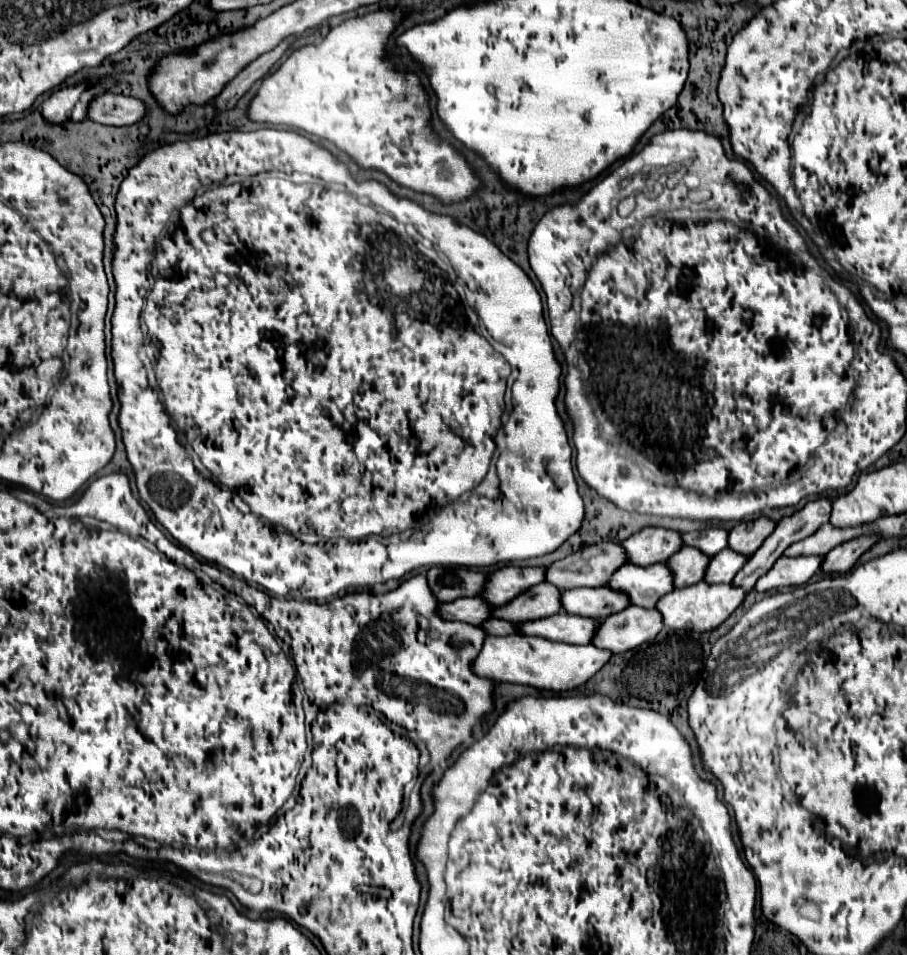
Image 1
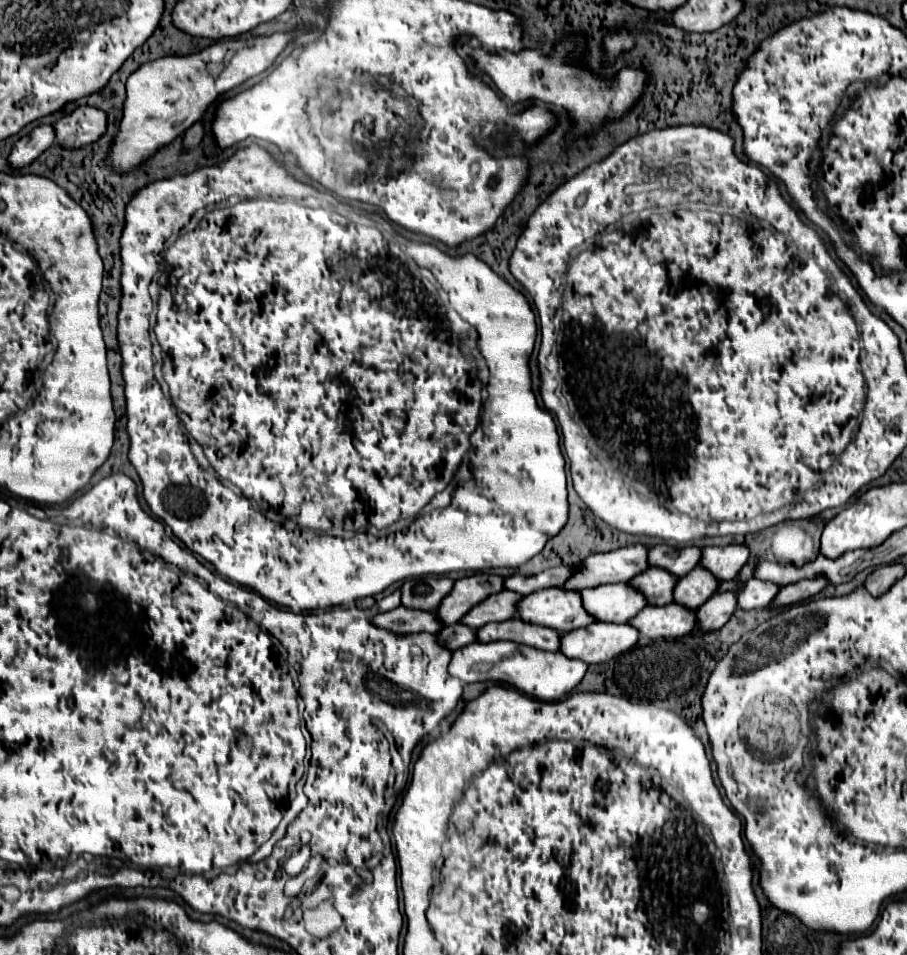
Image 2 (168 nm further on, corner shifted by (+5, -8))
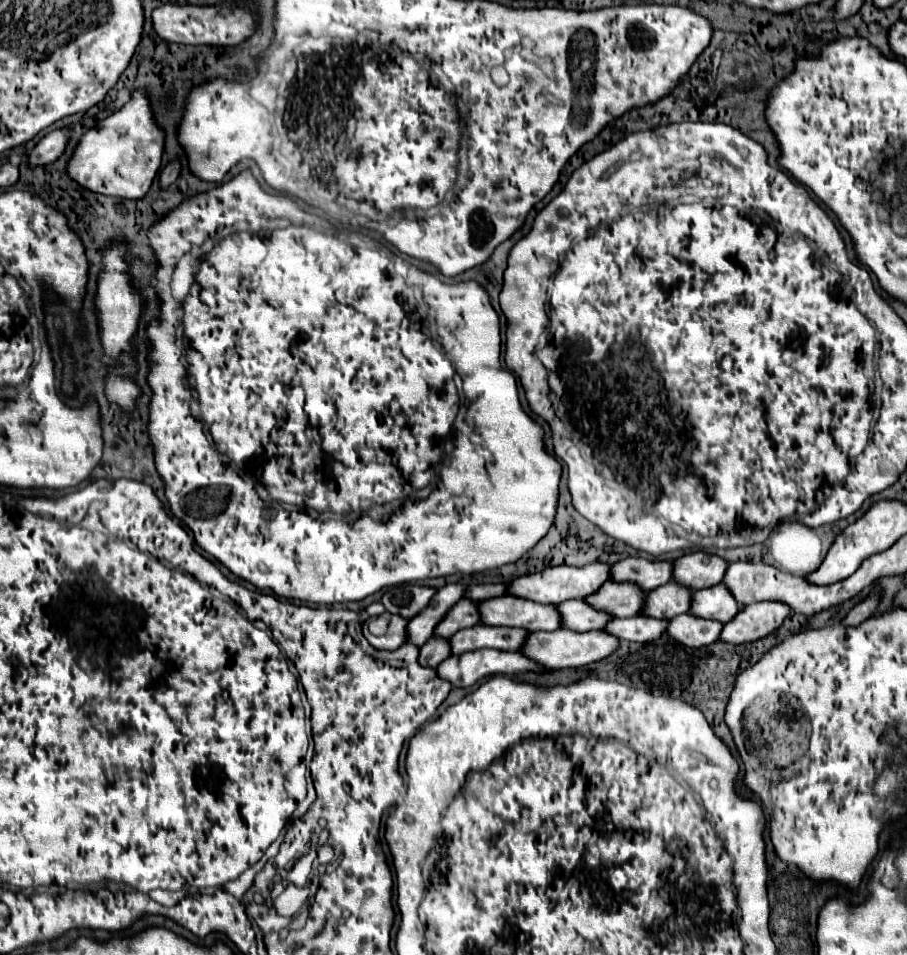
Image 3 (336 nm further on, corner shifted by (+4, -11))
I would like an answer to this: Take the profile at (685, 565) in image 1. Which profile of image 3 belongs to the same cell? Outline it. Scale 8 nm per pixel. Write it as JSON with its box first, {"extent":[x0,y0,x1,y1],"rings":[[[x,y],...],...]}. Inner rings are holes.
{"extent":[585,584,645,618],"rings":[[[601,584],[597,592],[585,598],[585,602],[601,610],[613,618],[629,618],[639,614],[641,598],[645,598],[645,592],[637,592],[637,588],[629,588],[629,584]]]}

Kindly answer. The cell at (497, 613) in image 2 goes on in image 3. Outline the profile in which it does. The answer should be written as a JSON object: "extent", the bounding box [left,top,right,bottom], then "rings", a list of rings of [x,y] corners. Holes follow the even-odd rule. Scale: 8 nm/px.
{"extent":[433,600,479,640],"rings":[[[459,600],[459,602],[443,616],[441,624],[435,626],[433,636],[449,640],[457,630],[471,628],[471,626],[475,626],[477,622],[479,622],[479,616],[477,616],[477,602]]]}

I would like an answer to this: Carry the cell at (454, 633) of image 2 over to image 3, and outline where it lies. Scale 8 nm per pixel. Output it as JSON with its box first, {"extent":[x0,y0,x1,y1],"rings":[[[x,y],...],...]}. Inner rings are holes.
{"extent":[419,638,451,668],"rings":[[[429,638],[419,650],[419,664],[429,666],[429,668],[437,668],[441,664],[441,660],[445,660],[449,656],[451,656],[451,652],[449,652],[447,640]]]}

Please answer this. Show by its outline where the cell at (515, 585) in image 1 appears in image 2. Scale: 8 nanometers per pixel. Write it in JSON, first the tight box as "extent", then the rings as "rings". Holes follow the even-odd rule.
{"extent":[436,573,504,625],"rings":[[[476,573],[464,579],[458,579],[452,593],[444,597],[436,615],[444,625],[454,625],[460,621],[472,607],[482,603],[486,597],[504,591],[504,577],[490,573]]]}

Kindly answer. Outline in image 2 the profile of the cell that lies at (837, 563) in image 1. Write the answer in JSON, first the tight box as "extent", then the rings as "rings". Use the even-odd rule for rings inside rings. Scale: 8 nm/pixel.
{"extent":[772,575,828,607],"rings":[[[816,575],[812,579],[800,579],[796,583],[790,583],[790,585],[782,587],[780,593],[776,595],[776,599],[772,601],[772,605],[780,607],[780,605],[800,603],[804,599],[810,599],[810,597],[818,595],[826,585],[828,585],[828,577],[824,577],[824,575]]]}

